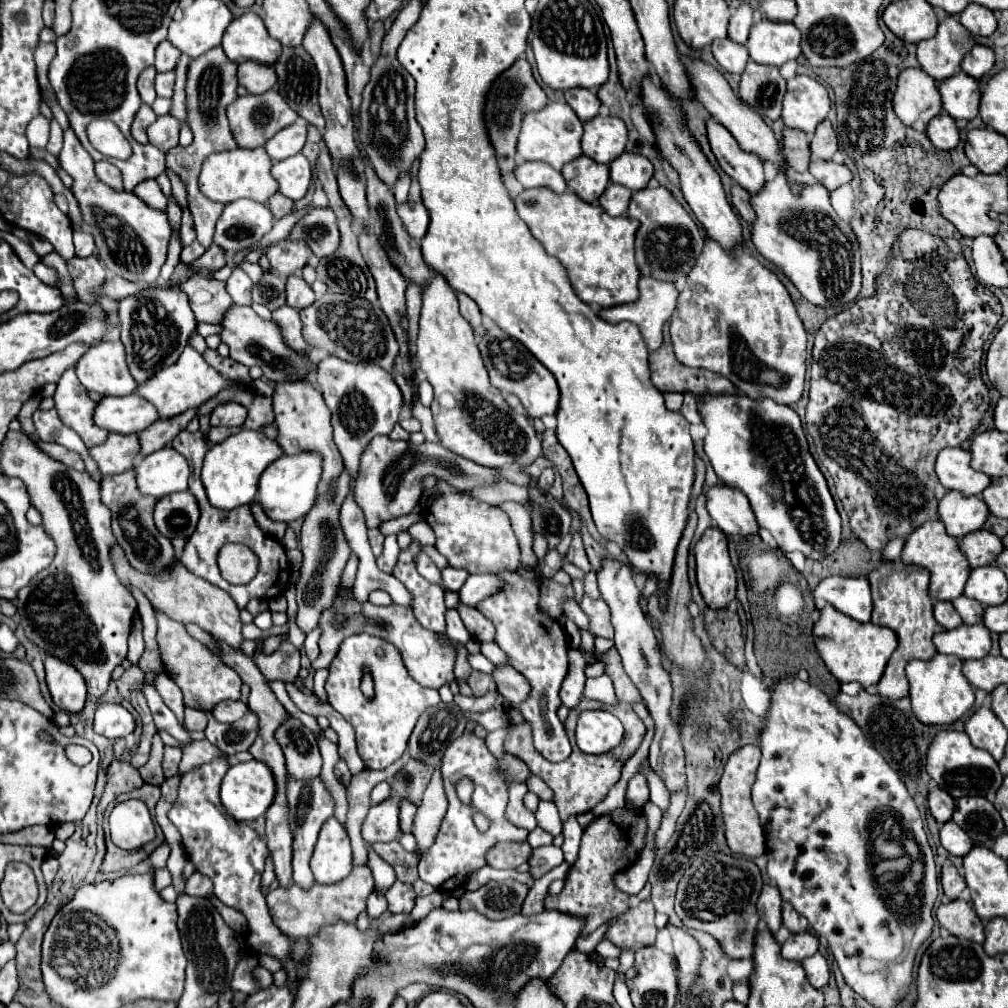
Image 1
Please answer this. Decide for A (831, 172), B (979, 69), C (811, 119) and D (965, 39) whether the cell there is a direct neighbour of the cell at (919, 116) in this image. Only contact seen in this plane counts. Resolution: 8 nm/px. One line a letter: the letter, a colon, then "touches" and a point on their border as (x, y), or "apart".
A: apart
B: apart
C: apart
D: touches (927, 74)

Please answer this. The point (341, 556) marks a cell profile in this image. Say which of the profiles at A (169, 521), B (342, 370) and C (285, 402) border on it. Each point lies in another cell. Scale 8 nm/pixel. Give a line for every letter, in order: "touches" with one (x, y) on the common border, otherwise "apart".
A: apart
B: touches (349, 473)
C: touches (331, 481)

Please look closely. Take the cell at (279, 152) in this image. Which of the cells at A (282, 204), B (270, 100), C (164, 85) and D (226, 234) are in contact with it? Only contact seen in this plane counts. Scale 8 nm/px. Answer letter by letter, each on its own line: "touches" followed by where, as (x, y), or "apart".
A: apart
B: touches (280, 130)
C: apart
D: apart

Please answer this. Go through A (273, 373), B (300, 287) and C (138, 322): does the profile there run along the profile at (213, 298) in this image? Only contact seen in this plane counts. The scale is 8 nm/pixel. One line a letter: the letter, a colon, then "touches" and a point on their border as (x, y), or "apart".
A: touches (223, 313)
B: apart
C: touches (188, 303)

